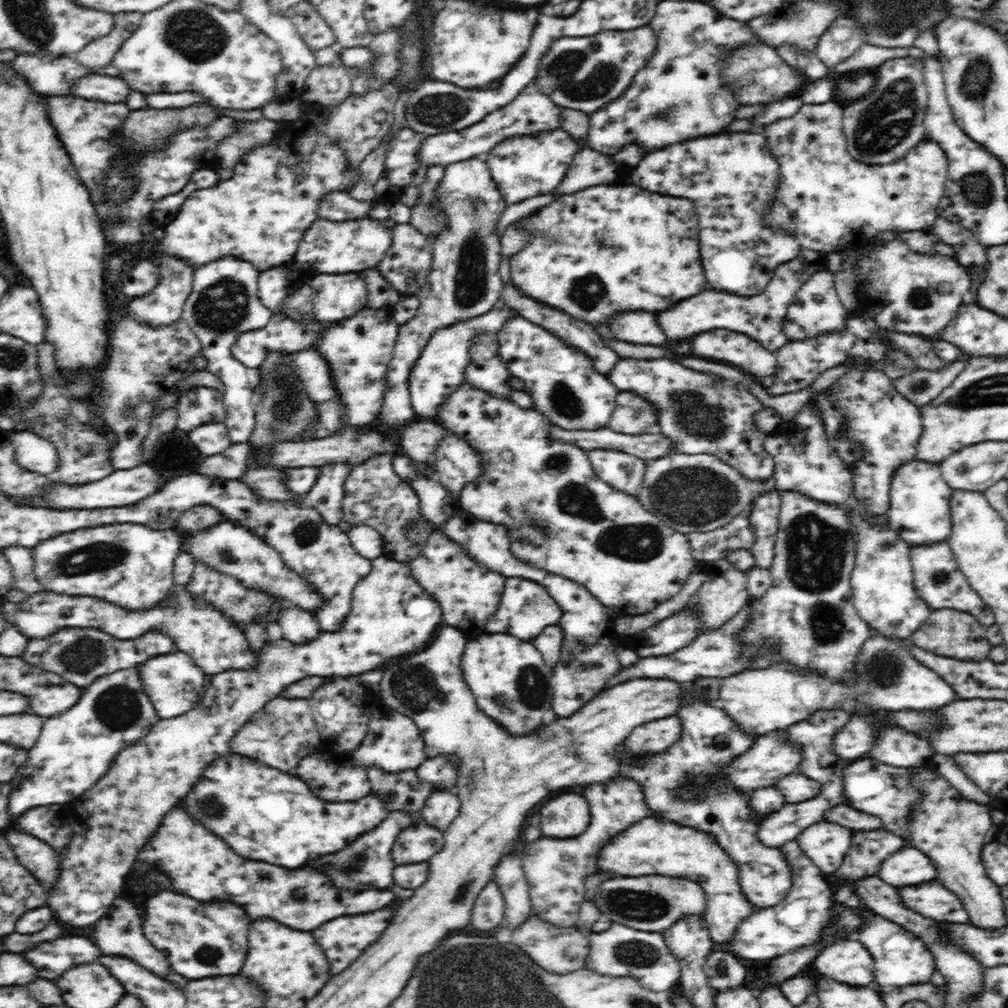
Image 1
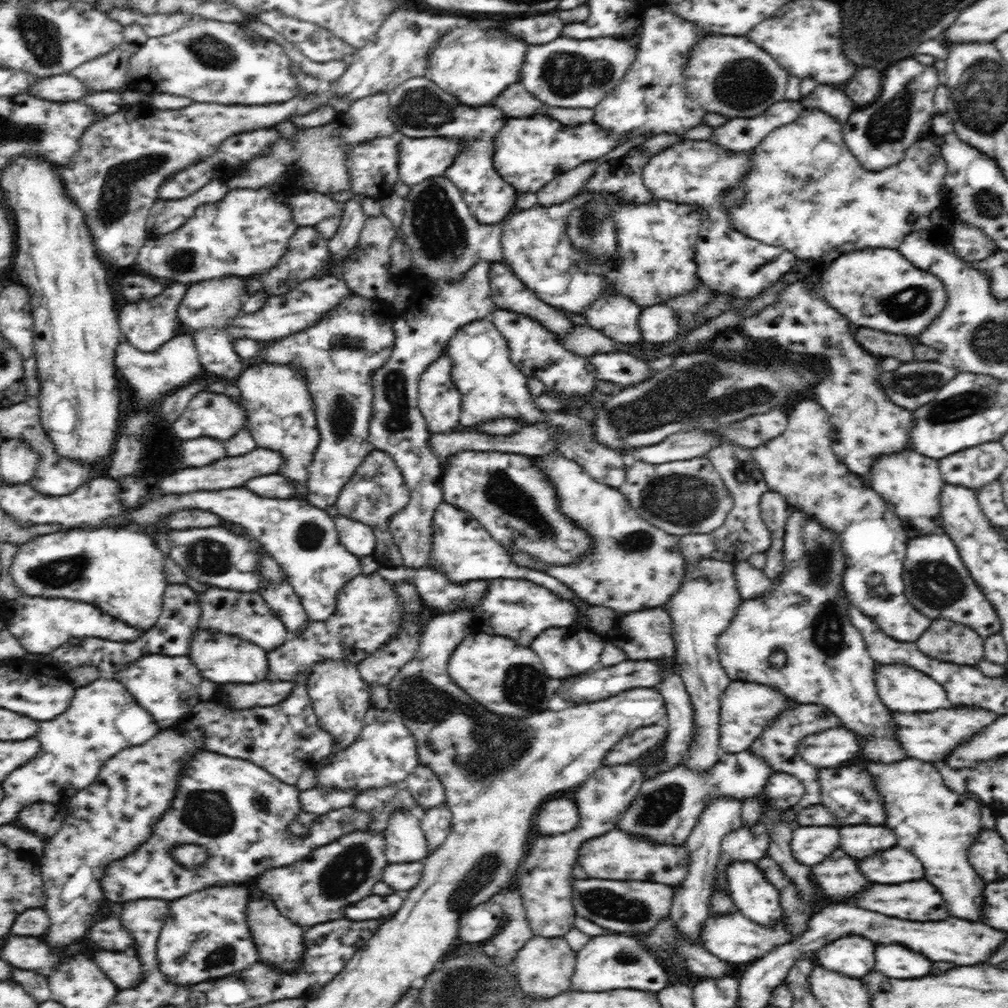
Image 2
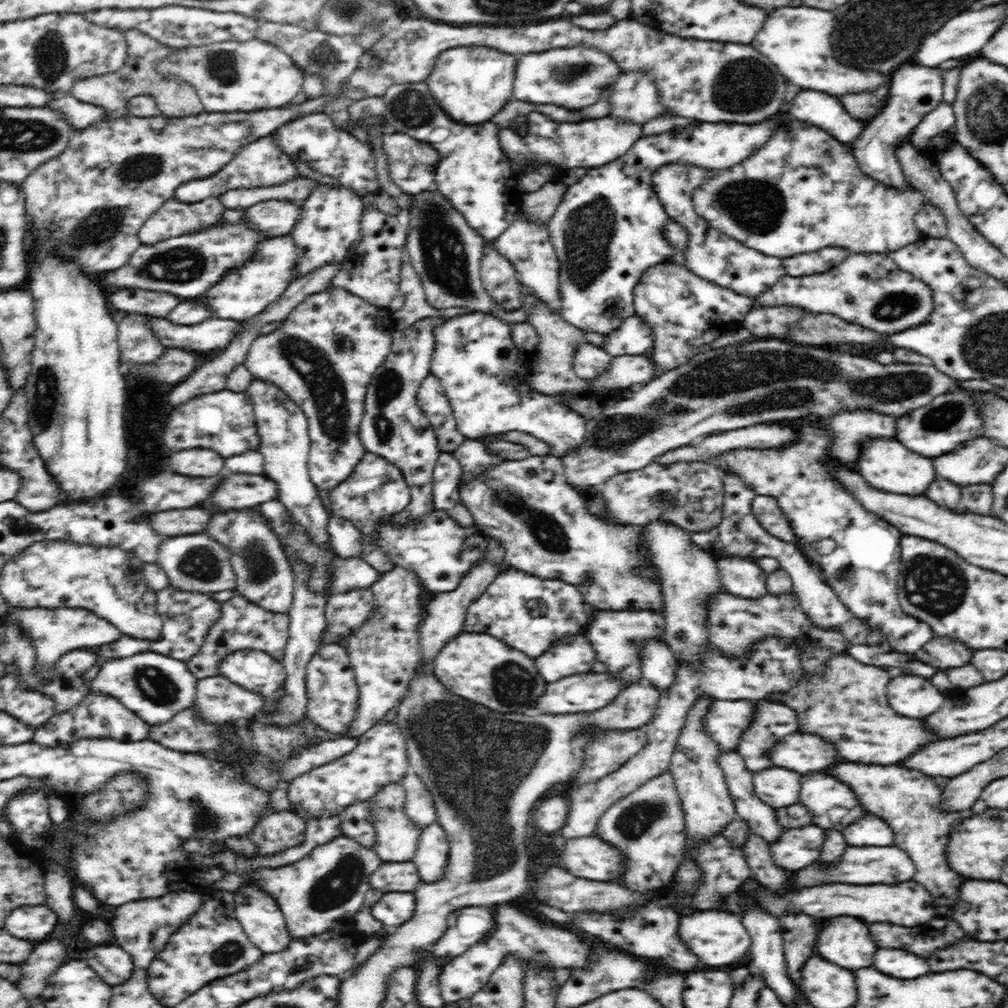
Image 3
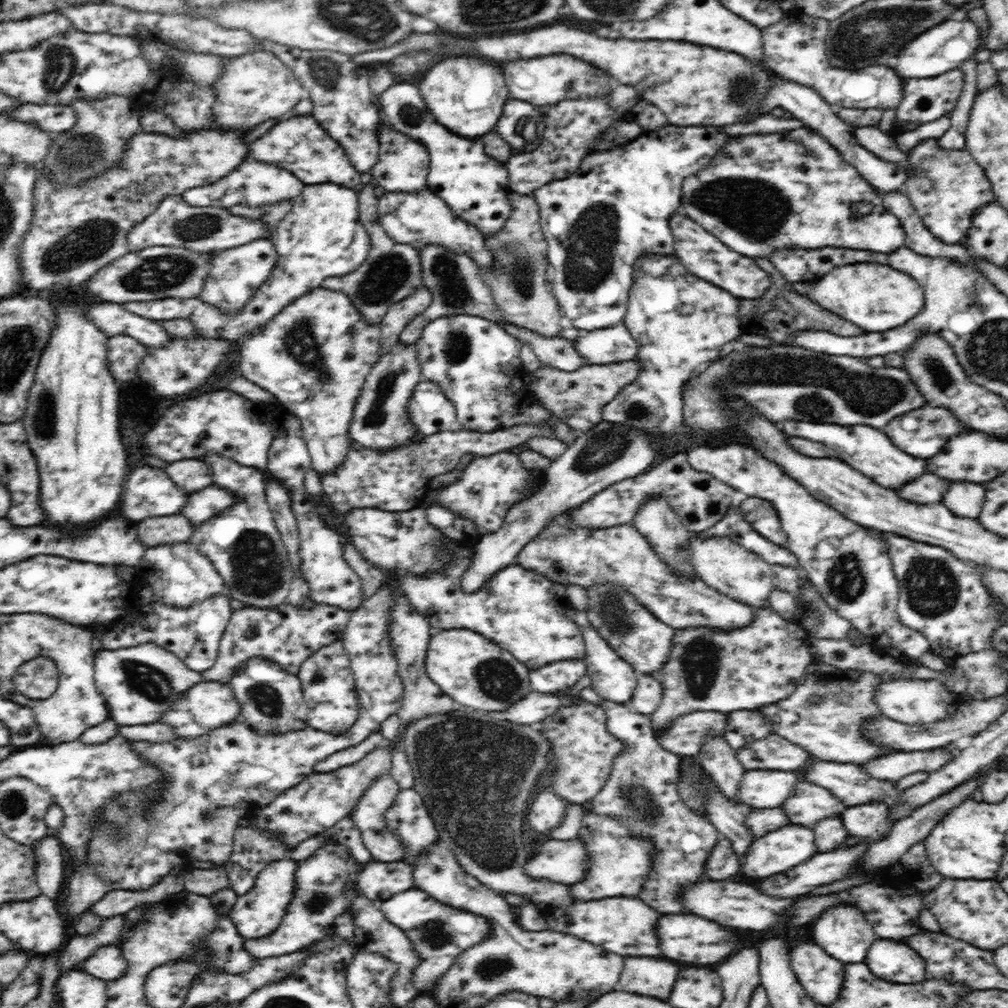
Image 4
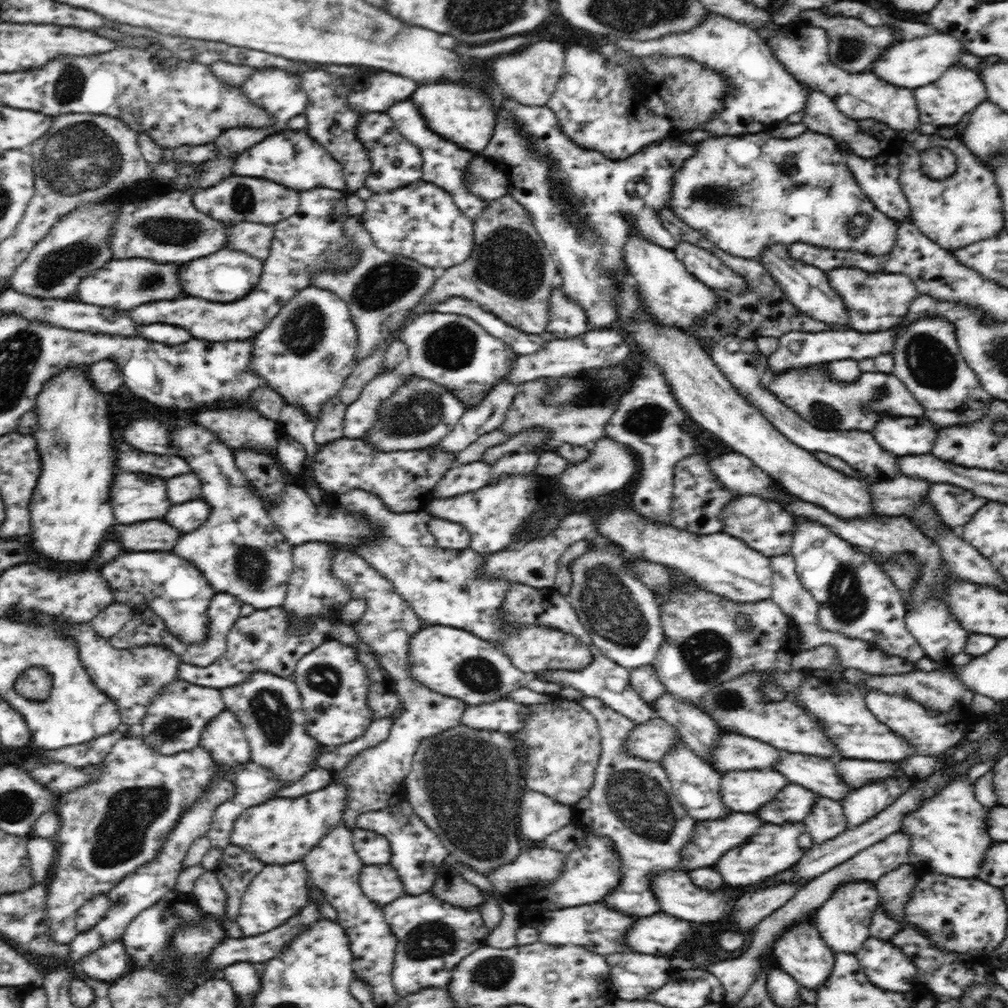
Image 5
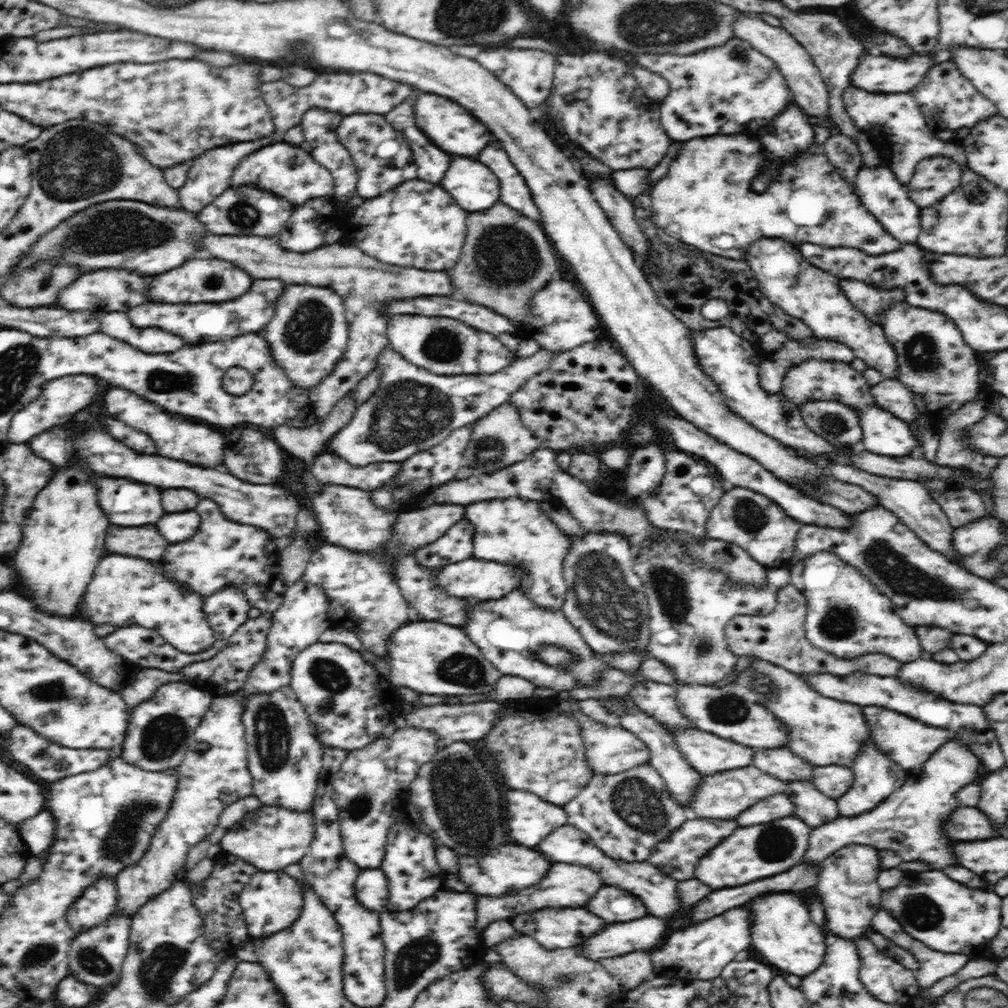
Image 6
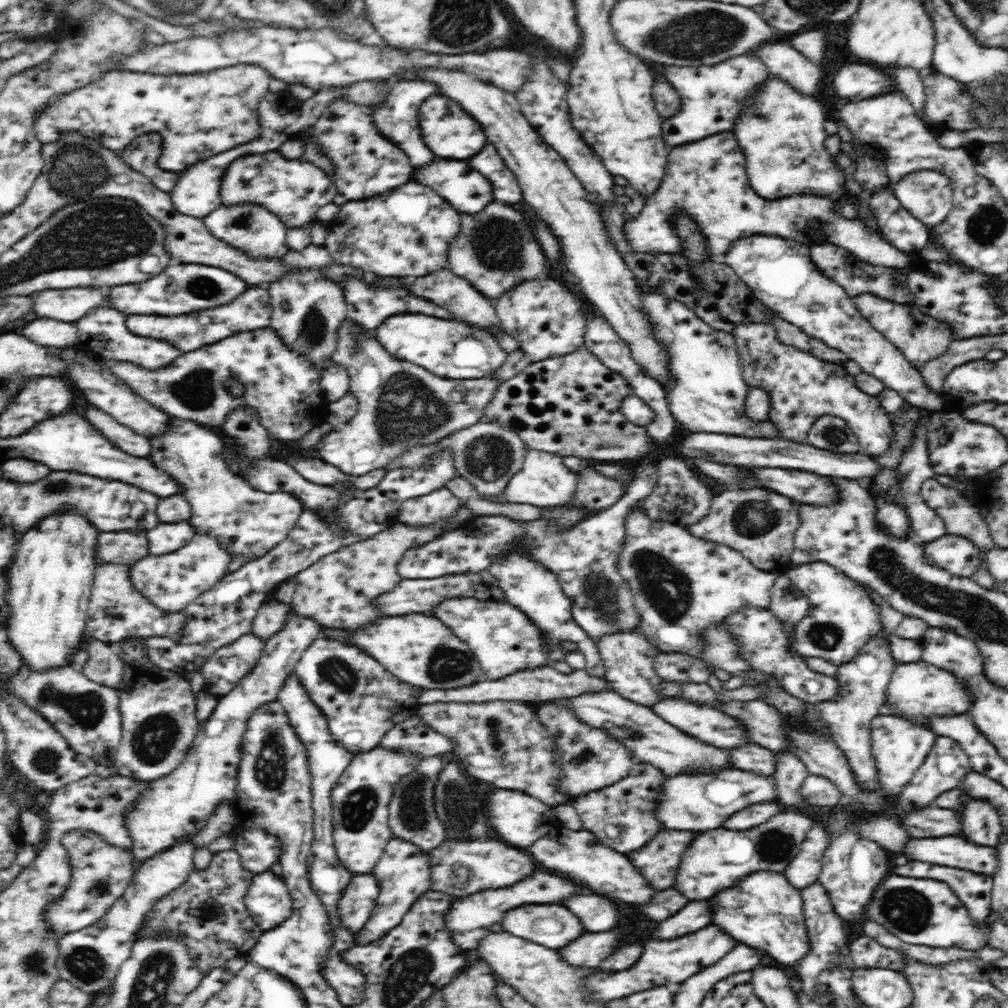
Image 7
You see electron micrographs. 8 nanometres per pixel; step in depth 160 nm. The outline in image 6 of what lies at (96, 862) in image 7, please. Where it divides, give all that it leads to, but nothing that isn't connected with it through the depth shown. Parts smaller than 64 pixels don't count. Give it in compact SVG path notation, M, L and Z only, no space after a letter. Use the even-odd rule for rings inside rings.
M98 878L66 911L66 921L74 933L82 934L106 922L116 911L118 898L116 878Z

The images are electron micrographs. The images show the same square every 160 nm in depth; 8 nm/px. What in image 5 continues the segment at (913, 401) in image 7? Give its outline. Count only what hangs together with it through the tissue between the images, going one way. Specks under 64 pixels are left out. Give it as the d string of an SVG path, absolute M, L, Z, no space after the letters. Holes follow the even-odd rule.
M785 244L766 247L756 259L768 269L772 278L779 283L785 297L801 313L811 316L815 321L819 320L826 324L843 326L843 330L853 329L850 316L846 311L846 305L842 302L842 298L830 288L826 271L820 270L811 264L802 264L802 262L794 260L788 254L788 246Z

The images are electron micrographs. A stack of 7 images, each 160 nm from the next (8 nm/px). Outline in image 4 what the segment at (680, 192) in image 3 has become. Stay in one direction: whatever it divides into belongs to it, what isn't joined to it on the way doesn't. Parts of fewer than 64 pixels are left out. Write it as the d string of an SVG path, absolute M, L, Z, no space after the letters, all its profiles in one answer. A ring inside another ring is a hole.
M682 211L670 216L669 221L675 240L674 255L689 273L710 284L718 285L742 300L758 300L768 292L771 276L753 261L754 258L734 252Z

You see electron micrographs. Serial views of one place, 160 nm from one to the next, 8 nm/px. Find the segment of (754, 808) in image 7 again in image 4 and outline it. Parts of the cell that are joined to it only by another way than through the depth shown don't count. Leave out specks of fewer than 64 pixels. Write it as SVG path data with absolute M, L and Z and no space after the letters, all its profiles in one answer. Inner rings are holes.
M800 780L796 783L790 798L781 804L790 823L805 827L814 826L819 820L837 817L846 806L840 804L832 792L816 784Z

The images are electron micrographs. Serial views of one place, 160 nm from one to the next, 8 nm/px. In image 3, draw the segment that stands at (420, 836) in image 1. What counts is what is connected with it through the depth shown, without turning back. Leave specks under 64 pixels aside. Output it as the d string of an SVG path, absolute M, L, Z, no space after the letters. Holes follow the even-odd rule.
M388 783L381 788L371 799L369 821L375 828L375 844L373 849L383 862L404 863L414 859L421 828L407 818L403 811L405 788L401 783Z

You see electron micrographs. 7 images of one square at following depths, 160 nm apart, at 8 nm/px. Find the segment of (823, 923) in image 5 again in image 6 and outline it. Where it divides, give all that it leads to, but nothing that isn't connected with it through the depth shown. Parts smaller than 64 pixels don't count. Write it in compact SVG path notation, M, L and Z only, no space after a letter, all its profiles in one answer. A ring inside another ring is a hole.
M851 844L839 848L822 863L816 892L826 913L827 930L847 941L856 941L869 933L872 919L881 909L882 888L877 879L882 871L878 849L870 845Z

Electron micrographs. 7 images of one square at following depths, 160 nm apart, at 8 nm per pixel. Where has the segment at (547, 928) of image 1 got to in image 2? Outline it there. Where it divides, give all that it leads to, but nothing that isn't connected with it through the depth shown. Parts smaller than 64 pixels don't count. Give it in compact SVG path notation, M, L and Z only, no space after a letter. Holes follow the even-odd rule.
M534 936L516 952L513 971L517 975L520 990L528 998L552 999L571 988L571 976L575 971L577 953L570 949L563 937L546 938Z

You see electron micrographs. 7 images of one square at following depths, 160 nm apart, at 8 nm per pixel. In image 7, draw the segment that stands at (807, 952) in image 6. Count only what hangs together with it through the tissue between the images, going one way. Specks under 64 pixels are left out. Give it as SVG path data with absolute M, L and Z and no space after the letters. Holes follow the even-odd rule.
M754 872L746 880L738 880L738 886L718 892L710 904L714 906L712 924L722 928L734 941L769 954L778 964L794 968L810 950L801 890L792 887L783 874Z

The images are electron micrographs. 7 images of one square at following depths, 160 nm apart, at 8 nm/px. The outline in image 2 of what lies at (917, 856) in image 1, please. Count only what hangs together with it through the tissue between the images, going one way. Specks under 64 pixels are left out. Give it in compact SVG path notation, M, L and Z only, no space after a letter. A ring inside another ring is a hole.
M890 848L858 860L860 872L878 884L902 884L922 878L922 864L904 848Z

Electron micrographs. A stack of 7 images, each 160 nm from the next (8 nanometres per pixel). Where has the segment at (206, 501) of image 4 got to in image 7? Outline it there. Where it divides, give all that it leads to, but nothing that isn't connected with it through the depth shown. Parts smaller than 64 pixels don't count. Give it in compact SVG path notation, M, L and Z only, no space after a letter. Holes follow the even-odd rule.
M185 521L178 524L158 524L146 534L150 542L149 554L162 556L186 546L193 539L195 531L190 522Z

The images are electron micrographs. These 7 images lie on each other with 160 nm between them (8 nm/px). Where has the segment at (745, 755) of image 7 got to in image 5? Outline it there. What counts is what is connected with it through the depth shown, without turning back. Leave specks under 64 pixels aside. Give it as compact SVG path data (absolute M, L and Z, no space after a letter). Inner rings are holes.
M785 752L781 759L777 760L773 769L782 773L790 784L799 784L818 796L840 802L844 796L855 789L838 776L835 762L818 755Z

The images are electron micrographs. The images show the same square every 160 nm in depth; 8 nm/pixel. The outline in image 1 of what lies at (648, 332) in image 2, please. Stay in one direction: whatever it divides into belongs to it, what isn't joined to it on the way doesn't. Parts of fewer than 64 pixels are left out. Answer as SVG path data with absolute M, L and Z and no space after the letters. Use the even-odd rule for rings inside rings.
M801 249L800 254L781 264L771 276L764 292L756 296L732 296L726 292L714 292L706 290L686 300L681 300L674 306L666 309L666 312L655 313L659 327L669 340L680 342L680 338L690 338L692 334L700 334L706 330L726 328L734 332L742 332L752 340L757 340L766 350L776 352L785 344L791 342L782 330L783 320L786 318L787 310L793 303L798 289L813 275L827 270L826 254Z

